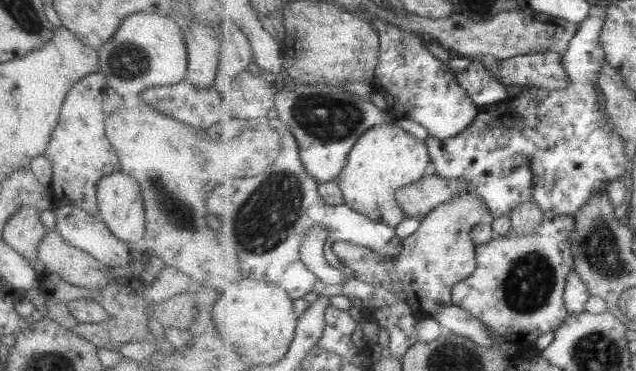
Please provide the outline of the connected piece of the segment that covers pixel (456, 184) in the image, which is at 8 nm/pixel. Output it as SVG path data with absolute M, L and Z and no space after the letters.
M430 171L430 173L425 175L419 182L401 187L401 189L397 191L397 198L398 204L400 204L402 210L406 212L406 217L420 218L425 217L435 207L448 203L448 200L451 200L455 195L461 195L465 192L466 181L462 181L462 179L456 181L440 178L440 176Z

